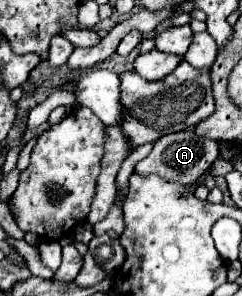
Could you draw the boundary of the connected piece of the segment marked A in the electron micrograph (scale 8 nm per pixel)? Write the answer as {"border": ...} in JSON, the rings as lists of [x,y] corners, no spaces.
{"border":[[[190,130],[184,132],[174,132],[174,134],[166,134],[162,138],[158,138],[154,142],[154,148],[150,152],[148,158],[140,160],[136,164],[136,170],[140,176],[162,176],[164,180],[174,180],[180,184],[192,184],[194,180],[198,180],[218,158],[218,142],[210,140],[210,138],[200,138]]]}

